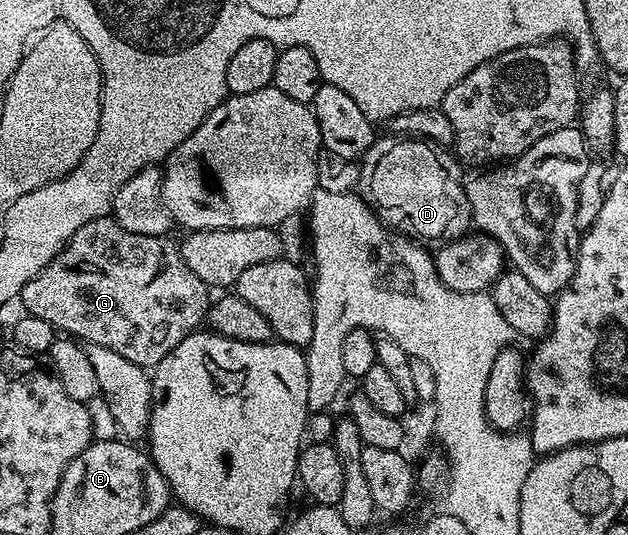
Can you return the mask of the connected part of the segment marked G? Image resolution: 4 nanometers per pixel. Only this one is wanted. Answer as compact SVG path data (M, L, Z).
M110 215L85 222L85 226L81 226L81 230L77 230L77 234L73 234L71 241L51 259L49 266L41 269L23 287L21 293L21 301L23 300L22 311L49 322L52 328L56 330L64 328L67 331L64 333L67 333L70 337L78 338L87 344L108 347L109 350L113 350L116 354L121 354L122 357L129 359L130 362L139 364L140 367L146 370L154 369L155 365L161 362L161 358L165 354L172 352L190 332L196 331L206 321L207 309L209 307L209 299L207 300L207 292L209 293L208 284L201 282L201 278L197 278L197 274L193 274L193 270L189 270L189 266L185 266L178 247L174 243L171 245L169 241L170 239L167 236L129 234L129 230L122 228Z

